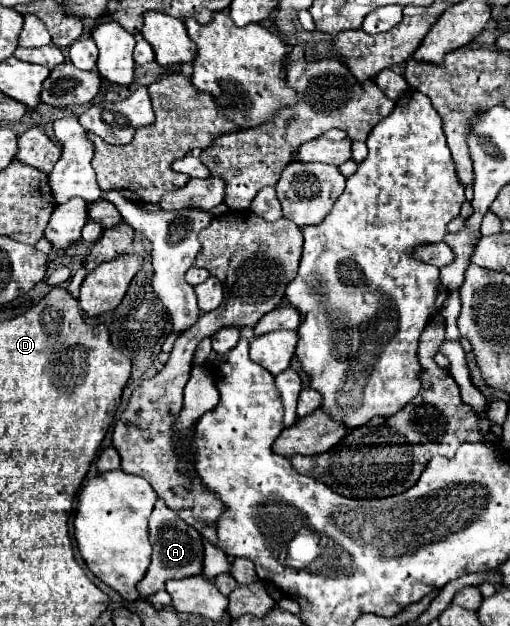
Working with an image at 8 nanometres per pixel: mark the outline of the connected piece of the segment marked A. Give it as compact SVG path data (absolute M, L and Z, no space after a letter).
M157 499L155 509L149 517L149 539L153 545L153 559L145 573L145 577L137 583L137 591L143 597L149 597L165 587L167 579L181 579L201 573L201 559L203 559L203 543L197 529L187 525L177 511L169 509L163 499Z

